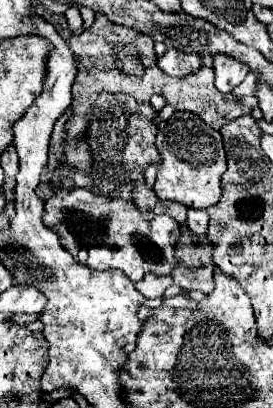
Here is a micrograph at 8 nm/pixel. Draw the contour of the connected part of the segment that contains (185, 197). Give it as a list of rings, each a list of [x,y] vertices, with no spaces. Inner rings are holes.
[[[176,111],[172,119],[160,121],[156,147],[162,153],[162,165],[156,175],[154,191],[160,199],[180,201],[192,209],[208,209],[220,199],[220,179],[226,171],[226,151],[222,135],[208,127],[198,115]]]

